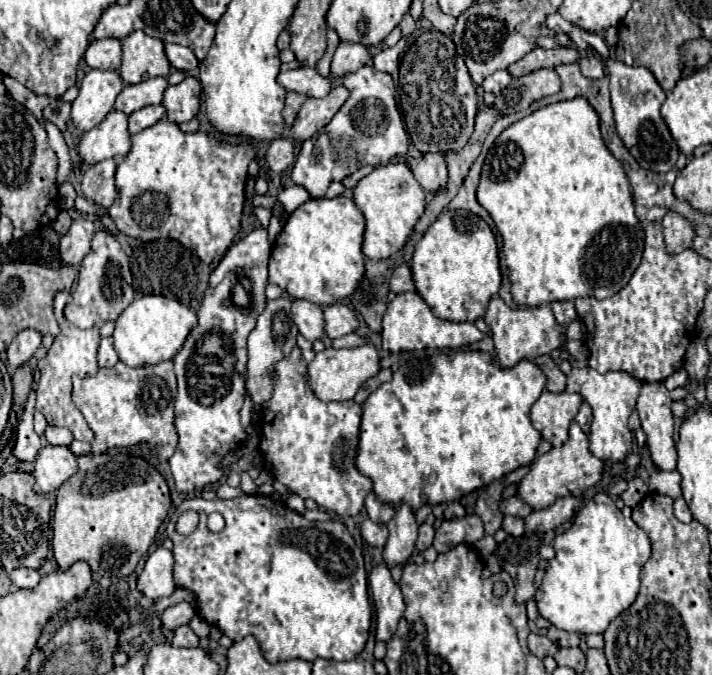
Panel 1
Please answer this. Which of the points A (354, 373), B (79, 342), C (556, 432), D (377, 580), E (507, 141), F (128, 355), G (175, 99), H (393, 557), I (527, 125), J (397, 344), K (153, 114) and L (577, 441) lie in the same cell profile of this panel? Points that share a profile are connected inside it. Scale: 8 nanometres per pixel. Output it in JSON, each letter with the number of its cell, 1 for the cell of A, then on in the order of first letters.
{"A":1,"B":2,"C":3,"D":4,"E":5,"F":6,"G":7,"H":8,"I":5,"J":9,"K":10,"L":11}

